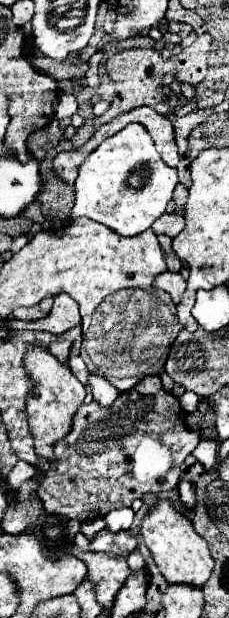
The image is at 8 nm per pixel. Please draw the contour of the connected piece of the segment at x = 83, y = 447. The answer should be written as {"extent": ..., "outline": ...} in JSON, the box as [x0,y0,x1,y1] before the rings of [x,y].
{"extent":[38,376,200,522],"outline":[[[158,376],[144,378],[136,388],[132,388],[126,394],[120,394],[112,408],[102,410],[96,402],[84,404],[74,416],[70,434],[54,446],[56,464],[48,468],[46,476],[40,482],[38,496],[44,502],[44,510],[48,514],[58,514],[70,520],[76,518],[86,522],[90,518],[106,516],[114,508],[132,506],[132,502],[136,498],[142,498],[142,494],[156,494],[162,490],[176,488],[180,480],[182,462],[200,442],[198,432],[190,432],[186,428],[184,416],[186,414],[180,408],[178,398],[162,388]]]}

